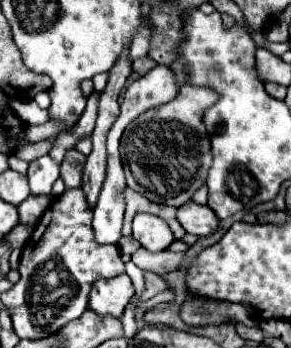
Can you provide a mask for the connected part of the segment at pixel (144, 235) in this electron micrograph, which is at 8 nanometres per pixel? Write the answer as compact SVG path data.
M138 213L134 217L132 235L148 251L164 251L174 241L166 221L152 213Z

